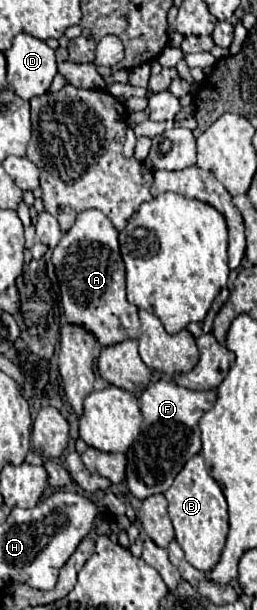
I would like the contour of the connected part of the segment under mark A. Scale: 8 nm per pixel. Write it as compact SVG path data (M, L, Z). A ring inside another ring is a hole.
M86 209L76 217L74 227L68 233L64 233L60 243L56 245L56 249L52 253L52 263L56 267L62 307L64 307L68 323L84 325L86 329L90 329L96 335L96 339L104 347L120 343L122 339L138 339L138 335L140 335L138 307L128 303L128 299L126 299L126 269L124 269L124 261L122 261L120 249L118 249L118 231L114 229L110 219L102 211Z

